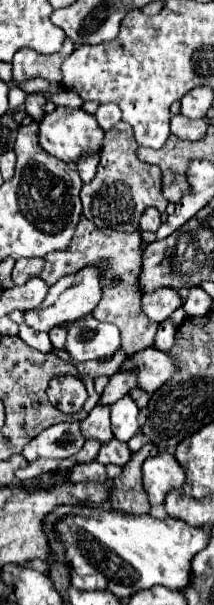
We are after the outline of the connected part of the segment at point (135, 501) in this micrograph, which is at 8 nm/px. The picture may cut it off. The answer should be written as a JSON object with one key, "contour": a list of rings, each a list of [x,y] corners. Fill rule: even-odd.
{"contour":[[[146,443],[138,453],[132,455],[130,463],[124,465],[122,475],[112,481],[110,505],[114,511],[128,515],[150,513],[150,503],[142,489],[142,463],[156,453],[156,447],[152,447],[152,443]]]}

